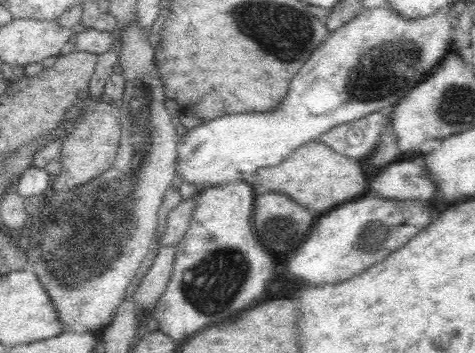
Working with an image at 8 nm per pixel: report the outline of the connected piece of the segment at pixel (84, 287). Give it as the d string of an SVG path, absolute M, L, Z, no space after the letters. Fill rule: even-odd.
M137 21L125 29L125 47L119 73L125 77L125 99L121 103L121 147L113 167L65 193L47 197L37 217L29 217L17 241L23 243L31 261L29 269L41 281L53 301L57 321L65 331L103 331L125 301L127 287L139 273L157 233L159 209L165 191L175 181L177 127L171 125L163 81L155 67L155 49ZM103 279L113 279L105 283Z

